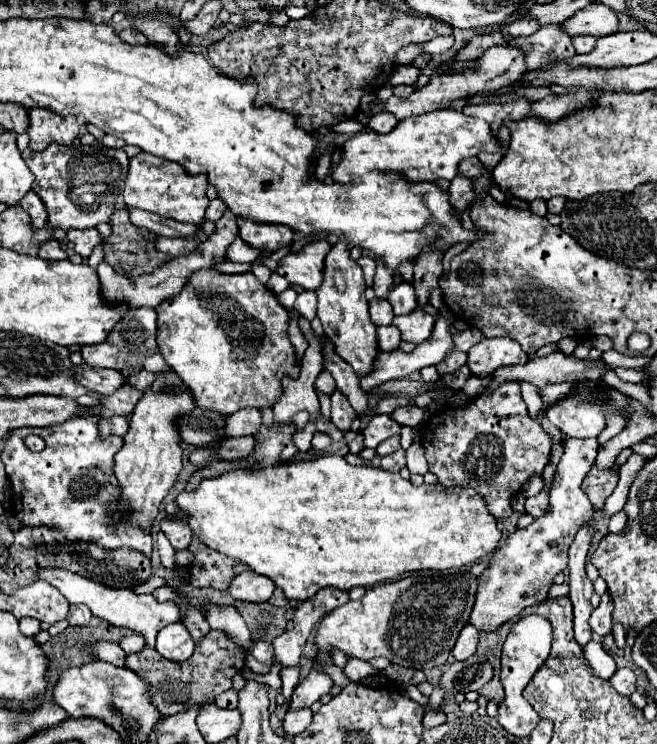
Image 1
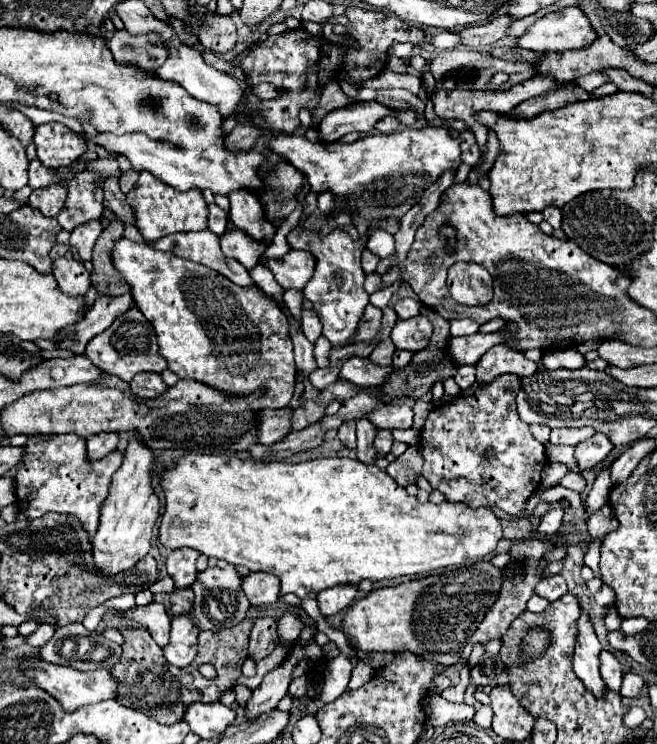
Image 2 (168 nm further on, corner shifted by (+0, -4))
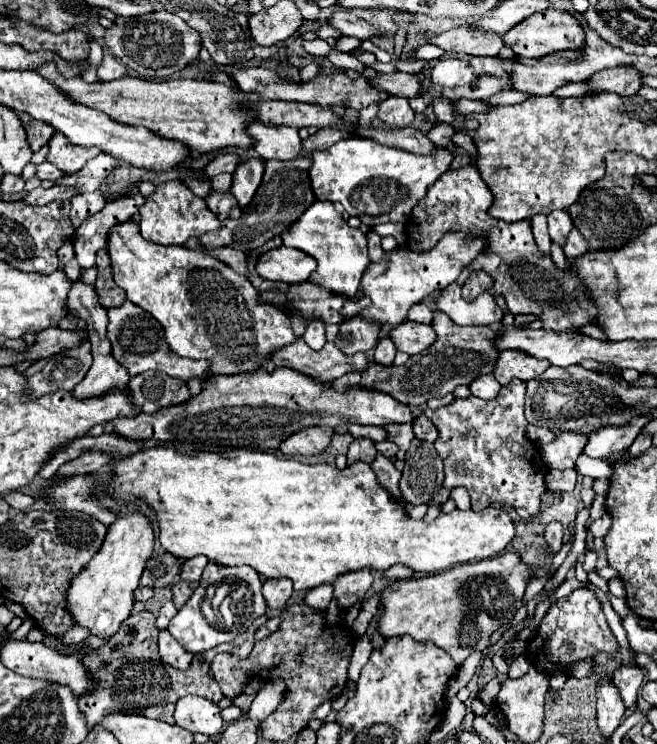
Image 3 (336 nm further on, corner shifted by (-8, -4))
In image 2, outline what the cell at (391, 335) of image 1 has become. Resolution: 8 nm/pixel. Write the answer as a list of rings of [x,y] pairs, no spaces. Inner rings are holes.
[[[385,338],[385,340],[377,342],[375,350],[369,354],[369,360],[379,366],[389,366],[393,360],[393,352],[395,352],[395,344],[391,342],[391,338]]]

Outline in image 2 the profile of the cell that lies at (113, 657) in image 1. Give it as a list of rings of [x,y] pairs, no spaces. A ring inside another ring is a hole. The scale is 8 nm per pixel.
[[[75,622],[75,624],[67,624],[67,626],[61,626],[61,628],[55,630],[53,638],[41,648],[41,658],[45,662],[51,662],[51,664],[73,666],[73,668],[79,668],[79,670],[95,670],[95,668],[111,670],[121,658],[121,646],[111,642],[111,640],[105,640],[103,636],[99,636],[95,632],[87,632],[83,624]],[[85,636],[93,644],[109,648],[111,656],[105,658],[103,662],[91,662],[87,658],[85,650],[79,648],[79,644],[85,642]]]

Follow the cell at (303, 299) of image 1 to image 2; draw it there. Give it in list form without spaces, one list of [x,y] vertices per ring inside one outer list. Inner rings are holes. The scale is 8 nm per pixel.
[[[303,310],[301,324],[303,324],[301,326],[303,334],[307,336],[309,342],[315,342],[321,336],[321,322],[319,322],[319,316],[315,314],[315,310]]]

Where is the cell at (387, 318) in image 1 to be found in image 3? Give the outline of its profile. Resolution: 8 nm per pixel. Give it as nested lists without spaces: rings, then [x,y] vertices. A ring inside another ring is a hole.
[[[355,318],[349,322],[339,324],[339,334],[335,338],[335,346],[345,352],[347,356],[357,352],[371,350],[379,340],[381,326],[375,326],[373,322],[365,322],[363,318]]]

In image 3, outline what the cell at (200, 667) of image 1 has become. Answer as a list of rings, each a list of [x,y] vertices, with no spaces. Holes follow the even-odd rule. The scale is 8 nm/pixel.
[[[139,612],[129,616],[119,634],[109,638],[101,648],[97,648],[91,654],[85,654],[81,662],[87,666],[87,674],[95,680],[95,688],[87,692],[85,696],[79,696],[79,710],[85,716],[87,728],[93,728],[95,724],[101,722],[103,716],[111,712],[121,712],[121,714],[141,714],[157,720],[165,720],[173,724],[173,710],[175,702],[183,698],[185,694],[199,694],[211,702],[219,702],[223,698],[219,684],[209,676],[211,662],[215,654],[219,652],[233,652],[239,658],[247,658],[251,654],[251,648],[255,644],[255,632],[265,624],[268,618],[262,615],[253,621],[247,632],[239,634],[229,644],[219,644],[207,652],[199,652],[193,656],[193,664],[181,672],[171,666],[165,666],[157,654],[157,636],[159,630],[155,628],[155,616],[151,612]]]

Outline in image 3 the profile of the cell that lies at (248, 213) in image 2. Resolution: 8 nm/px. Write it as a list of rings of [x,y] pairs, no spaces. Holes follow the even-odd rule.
[[[261,158],[239,162],[237,170],[233,172],[233,186],[231,186],[231,192],[235,194],[239,206],[247,206],[247,202],[251,202],[251,196],[255,194],[263,178],[263,170],[265,170],[265,164]]]

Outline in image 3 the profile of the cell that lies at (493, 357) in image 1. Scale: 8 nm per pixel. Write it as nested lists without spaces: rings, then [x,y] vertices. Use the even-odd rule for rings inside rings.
[[[503,350],[499,356],[499,362],[495,366],[493,376],[501,386],[507,386],[513,378],[519,378],[523,382],[529,382],[543,374],[551,364],[547,360],[537,360],[527,352],[521,350]]]

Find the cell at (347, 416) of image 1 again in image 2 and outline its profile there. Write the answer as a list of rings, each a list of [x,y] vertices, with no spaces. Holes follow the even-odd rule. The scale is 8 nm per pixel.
[[[347,420],[339,428],[339,438],[347,448],[355,448],[355,422]]]

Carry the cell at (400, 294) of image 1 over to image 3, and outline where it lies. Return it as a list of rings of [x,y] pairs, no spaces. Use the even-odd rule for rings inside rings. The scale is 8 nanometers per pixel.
[[[415,304],[411,310],[409,310],[409,320],[415,320],[415,322],[421,322],[421,324],[431,324],[433,320],[433,310],[425,304]]]

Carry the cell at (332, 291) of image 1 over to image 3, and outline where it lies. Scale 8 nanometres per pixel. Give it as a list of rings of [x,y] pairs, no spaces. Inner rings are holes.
[[[315,202],[313,206],[309,206],[307,212],[303,216],[299,216],[299,220],[281,234],[281,240],[283,240],[283,246],[297,248],[317,260],[317,268],[309,278],[313,284],[319,284],[335,294],[347,296],[347,302],[341,310],[345,320],[355,318],[359,314],[359,310],[369,306],[367,298],[363,298],[363,300],[357,298],[363,272],[369,264],[367,236],[359,228],[351,228],[343,220],[343,216],[333,208],[331,202]]]

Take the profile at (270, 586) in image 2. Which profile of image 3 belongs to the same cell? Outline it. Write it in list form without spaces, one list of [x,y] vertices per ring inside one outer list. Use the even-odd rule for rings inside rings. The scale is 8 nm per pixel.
[[[269,578],[263,584],[263,596],[269,608],[285,608],[291,594],[293,594],[293,586],[291,580],[287,578],[275,578],[275,580]]]

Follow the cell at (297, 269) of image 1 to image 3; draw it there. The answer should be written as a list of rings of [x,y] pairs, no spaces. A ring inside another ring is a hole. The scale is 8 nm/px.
[[[279,246],[275,250],[263,252],[257,260],[255,270],[265,280],[295,284],[309,278],[311,270],[315,270],[315,260],[307,258],[307,254],[303,254],[301,250]]]

